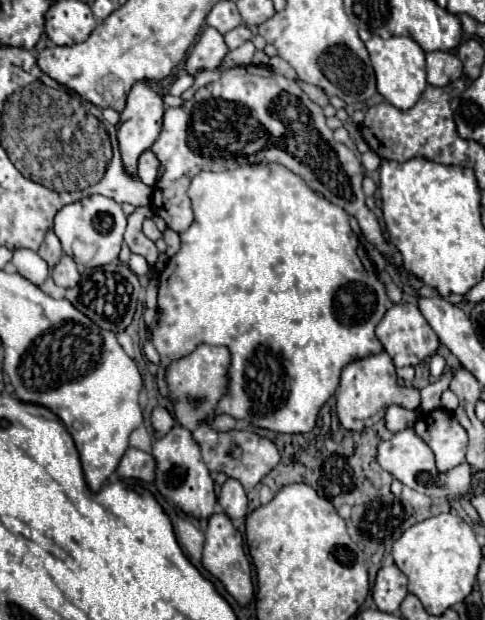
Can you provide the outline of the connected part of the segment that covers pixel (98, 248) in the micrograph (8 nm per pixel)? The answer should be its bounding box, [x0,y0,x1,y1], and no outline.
[53,194,127,266]

